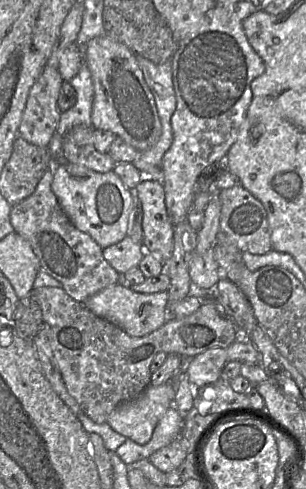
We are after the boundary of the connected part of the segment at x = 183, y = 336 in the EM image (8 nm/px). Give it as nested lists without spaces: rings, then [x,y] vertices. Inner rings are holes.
[[[35,288],[32,294],[42,309],[45,324],[50,328],[53,355],[67,391],[77,401],[82,412],[99,424],[105,423],[111,412],[120,404],[138,398],[146,390],[151,380],[151,363],[157,353],[194,358],[210,349],[227,348],[240,335],[234,322],[222,313],[214,300],[204,300],[200,308],[191,315],[169,317],[164,325],[154,332],[134,337],[95,315],[85,303],[74,300],[63,288]]]

